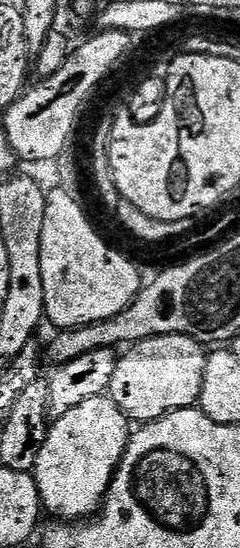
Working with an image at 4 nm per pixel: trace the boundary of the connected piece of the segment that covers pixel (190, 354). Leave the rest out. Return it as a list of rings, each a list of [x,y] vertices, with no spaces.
[[[151,336],[148,340],[140,340],[119,355],[108,395],[131,422],[137,422],[139,425],[158,420],[162,416],[167,416],[169,412],[181,408],[193,408],[197,405],[200,390],[204,386],[207,355],[207,349],[190,336]]]

